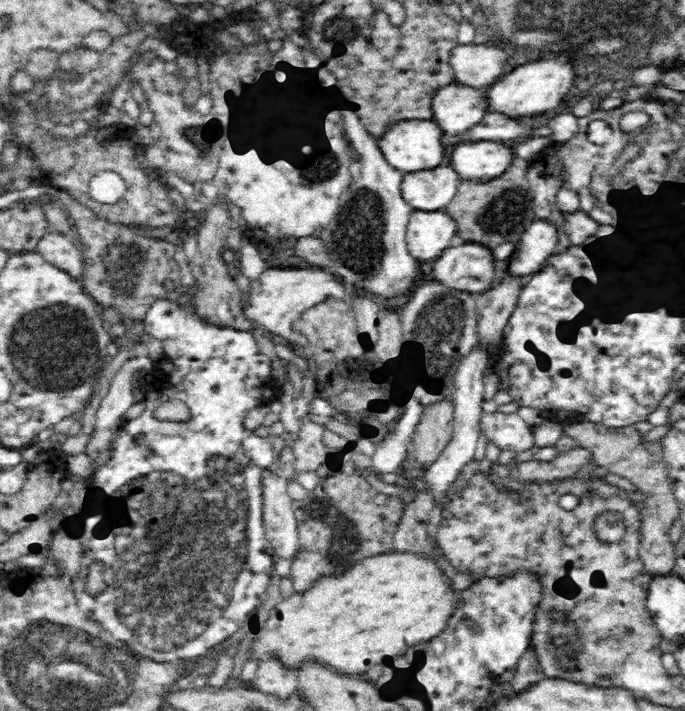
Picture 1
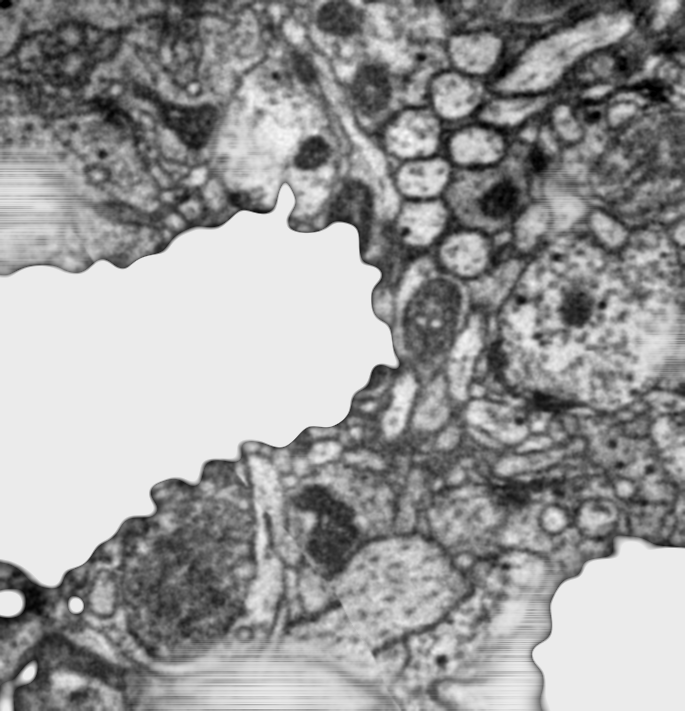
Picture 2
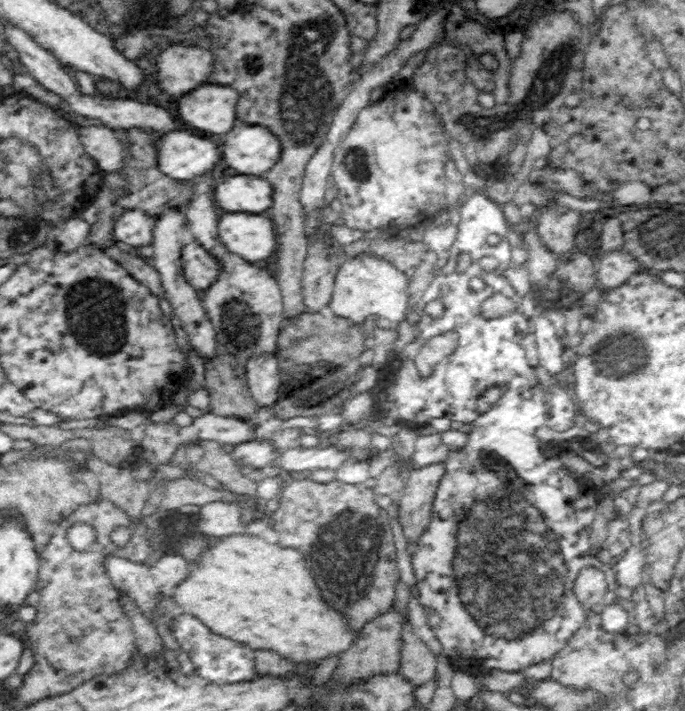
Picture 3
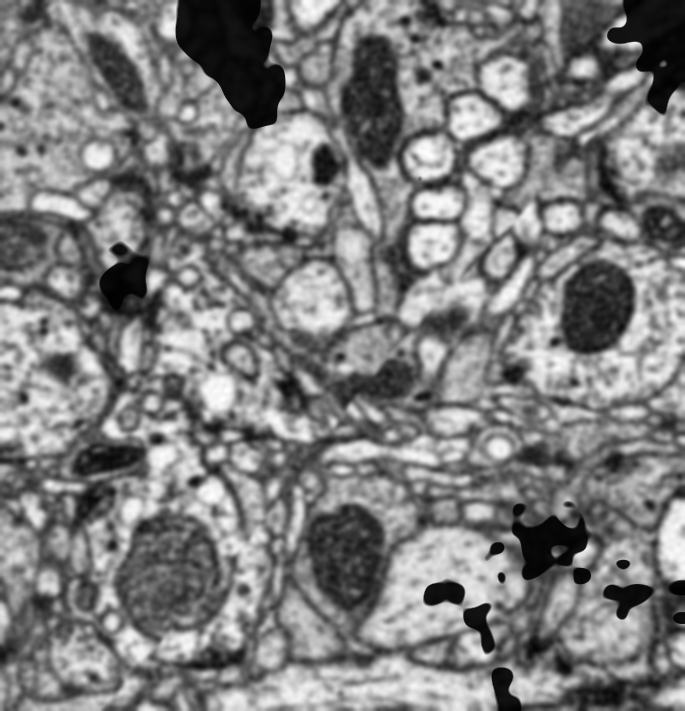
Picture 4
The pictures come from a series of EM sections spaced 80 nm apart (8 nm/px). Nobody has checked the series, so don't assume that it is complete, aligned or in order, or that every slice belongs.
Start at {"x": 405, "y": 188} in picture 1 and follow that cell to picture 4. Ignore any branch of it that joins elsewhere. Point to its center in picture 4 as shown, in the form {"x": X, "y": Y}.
{"x": 443, "y": 203}

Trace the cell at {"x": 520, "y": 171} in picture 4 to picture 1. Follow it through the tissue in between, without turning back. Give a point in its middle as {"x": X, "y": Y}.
{"x": 475, "y": 161}

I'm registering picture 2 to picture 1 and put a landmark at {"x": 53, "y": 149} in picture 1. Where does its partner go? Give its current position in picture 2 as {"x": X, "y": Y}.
{"x": 44, "y": 136}

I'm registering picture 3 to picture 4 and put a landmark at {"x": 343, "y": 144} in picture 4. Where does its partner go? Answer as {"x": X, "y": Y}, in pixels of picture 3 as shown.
{"x": 333, "y": 136}

